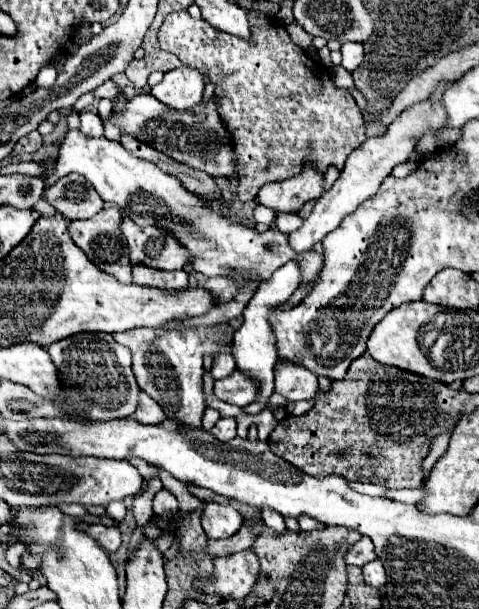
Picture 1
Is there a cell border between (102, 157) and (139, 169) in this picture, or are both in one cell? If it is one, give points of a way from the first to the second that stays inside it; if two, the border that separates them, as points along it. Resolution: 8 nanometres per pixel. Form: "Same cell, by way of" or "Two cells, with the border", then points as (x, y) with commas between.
Same cell, by way of (119, 170)

